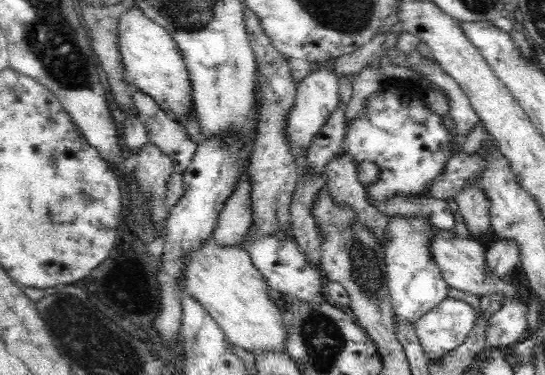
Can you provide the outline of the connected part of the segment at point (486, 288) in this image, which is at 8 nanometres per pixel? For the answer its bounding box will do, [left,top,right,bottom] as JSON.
[429,228,518,299]

